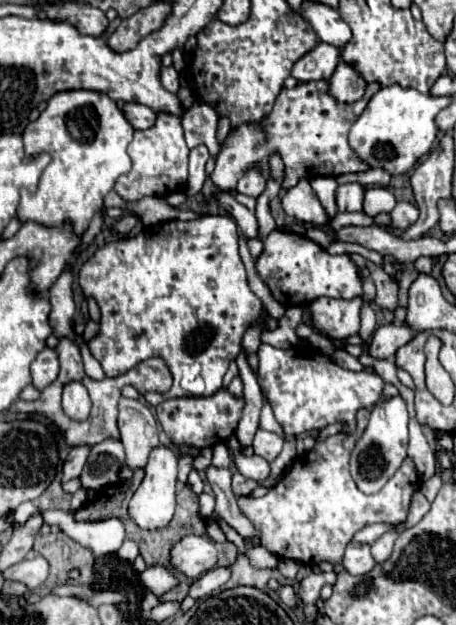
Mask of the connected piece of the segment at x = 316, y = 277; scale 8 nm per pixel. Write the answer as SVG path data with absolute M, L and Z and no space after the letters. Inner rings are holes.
M291 231L269 233L263 241L263 253L257 257L255 267L263 283L271 289L273 297L283 307L311 303L315 301L315 297L351 299L361 295L357 267L349 257L329 255L321 245L313 243L305 235L297 235Z

